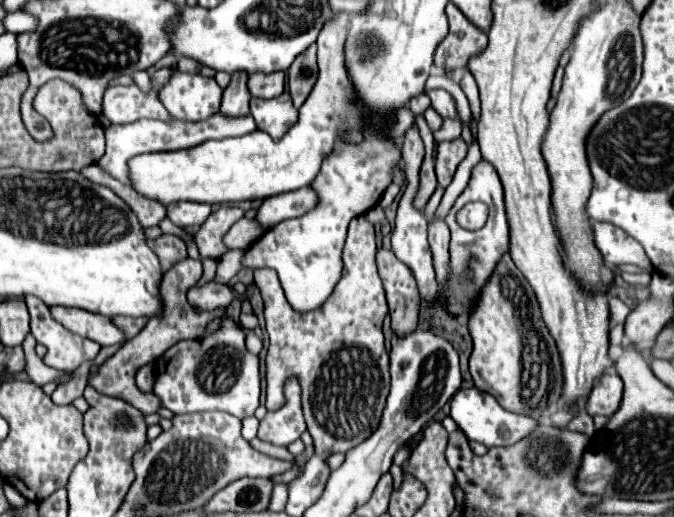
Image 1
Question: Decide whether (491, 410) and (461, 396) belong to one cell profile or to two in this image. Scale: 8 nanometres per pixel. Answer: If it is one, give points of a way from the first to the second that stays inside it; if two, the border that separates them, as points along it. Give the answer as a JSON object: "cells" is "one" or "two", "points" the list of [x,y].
{"cells":"one","points":[[478,413]]}

